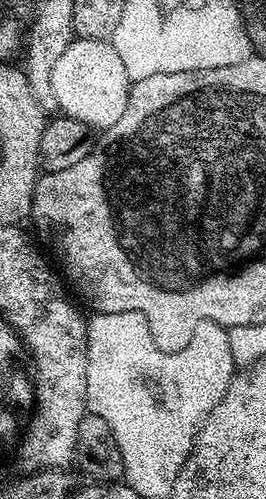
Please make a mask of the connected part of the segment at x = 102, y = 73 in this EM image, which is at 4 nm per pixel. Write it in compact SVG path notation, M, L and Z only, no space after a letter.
M76 38L54 65L51 78L57 108L67 117L103 131L122 117L132 80L109 40Z

